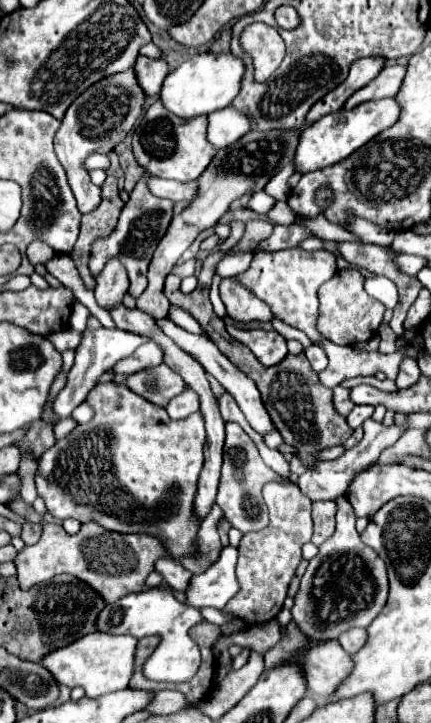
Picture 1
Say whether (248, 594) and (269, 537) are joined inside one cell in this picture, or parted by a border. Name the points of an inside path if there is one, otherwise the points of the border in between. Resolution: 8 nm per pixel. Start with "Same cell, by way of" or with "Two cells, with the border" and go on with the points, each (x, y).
Same cell, by way of (264, 588)

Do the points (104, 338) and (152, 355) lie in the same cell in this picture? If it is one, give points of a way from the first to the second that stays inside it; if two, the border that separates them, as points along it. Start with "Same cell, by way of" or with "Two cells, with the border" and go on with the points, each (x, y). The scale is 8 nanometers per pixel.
Two cells, with the border (111, 371), (116, 362), (132, 355), (135, 349), (138, 349), (148, 340)

